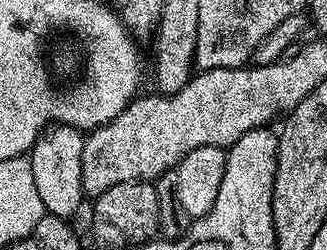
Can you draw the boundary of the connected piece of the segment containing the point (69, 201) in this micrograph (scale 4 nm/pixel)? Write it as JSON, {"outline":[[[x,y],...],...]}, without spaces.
{"outline":[[[53,125],[37,138],[36,143],[29,150],[27,159],[31,163],[31,175],[35,175],[35,191],[39,191],[39,199],[43,199],[46,214],[66,219],[72,218],[71,215],[80,207],[81,200],[86,200],[87,194],[81,178],[81,156],[84,142],[82,130],[73,129],[70,125]]]}

